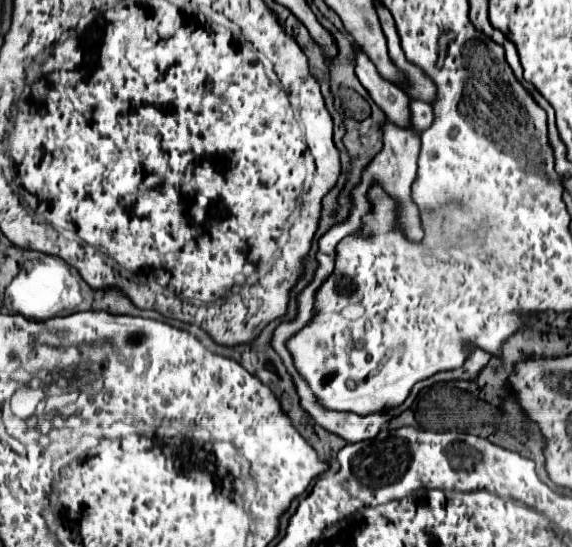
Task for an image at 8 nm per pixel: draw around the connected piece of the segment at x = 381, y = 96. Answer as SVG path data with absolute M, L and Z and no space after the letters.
M355 44L353 52L355 52L355 74L363 82L369 96L387 114L391 122L405 122L405 114L409 114L409 96L397 84L381 78L377 66L369 62L371 58L365 52L361 52Z

